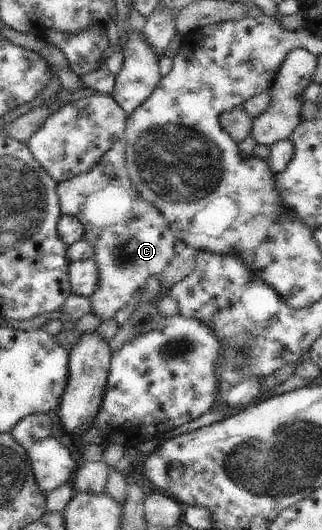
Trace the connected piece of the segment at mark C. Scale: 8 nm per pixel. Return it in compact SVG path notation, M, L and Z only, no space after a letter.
M120 138L102 157L101 160L94 165L89 172L77 175L72 179L60 182L57 184L57 194L59 195L61 215L74 216L80 223L84 226L83 238L93 247L94 250L94 261L96 262L96 267L98 268L98 285L96 291L92 294L90 298L91 301L91 311L94 315L97 315L101 321L111 320L115 317L116 312L122 307L128 305L128 301L132 299L132 295L142 289L146 282L153 275L161 274L170 263L170 260L175 256L176 251L174 250L174 245L176 245L176 237L172 233L168 222L165 220L163 213L160 213L159 209L156 209L155 206L149 204L145 199L140 197L140 194L137 192L135 187L132 185L132 182L129 180L129 175L125 166L125 141L124 138Z

